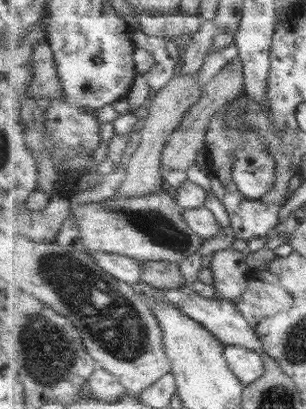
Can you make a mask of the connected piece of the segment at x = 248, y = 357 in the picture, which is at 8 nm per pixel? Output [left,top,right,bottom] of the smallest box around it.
[225,345,266,386]

